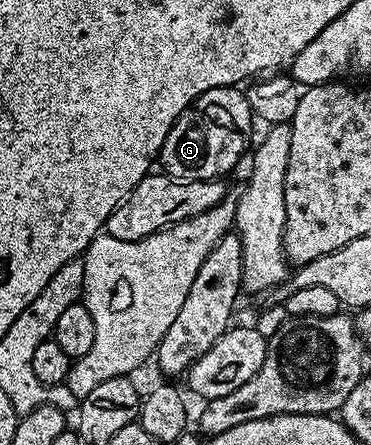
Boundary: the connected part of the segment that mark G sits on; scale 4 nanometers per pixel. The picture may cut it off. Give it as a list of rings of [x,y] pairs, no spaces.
[[[212,87],[204,91],[197,100],[186,107],[182,115],[174,122],[167,133],[165,143],[161,147],[159,163],[162,163],[164,174],[172,179],[221,179],[241,159],[245,146],[249,143],[249,134],[253,131],[255,116],[248,105],[248,97],[244,90],[232,87]]]

